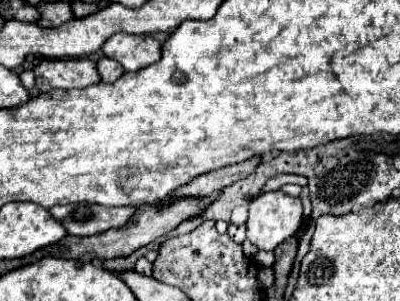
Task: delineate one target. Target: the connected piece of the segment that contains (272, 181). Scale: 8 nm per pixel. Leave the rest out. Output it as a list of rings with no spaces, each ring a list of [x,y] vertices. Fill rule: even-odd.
[[[279,174],[270,178],[262,189],[262,192],[276,191],[286,184],[297,184],[301,187],[307,186],[308,180],[296,174]]]

